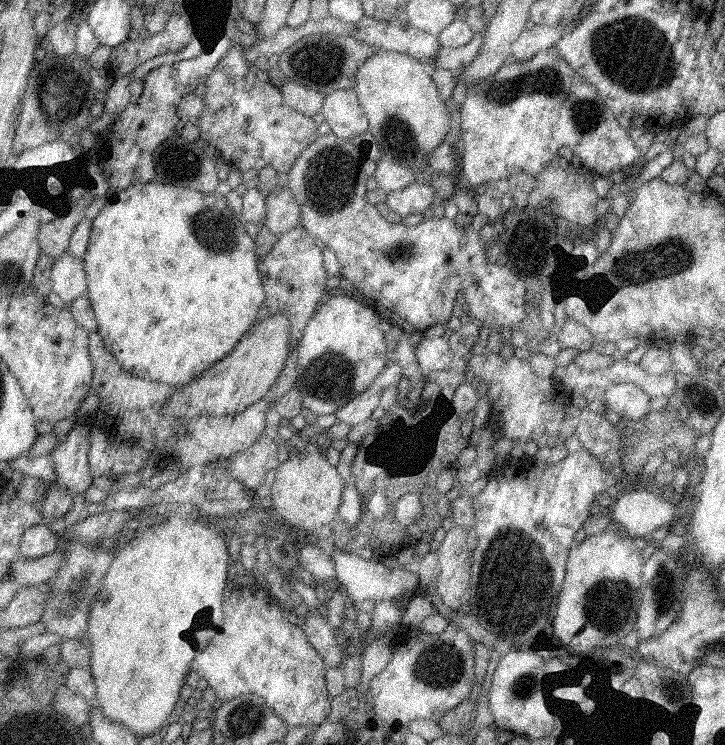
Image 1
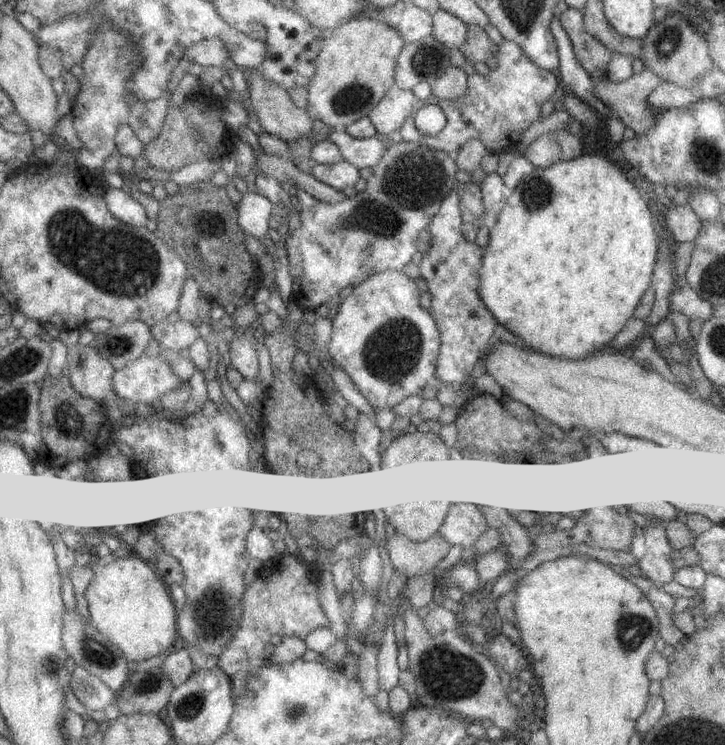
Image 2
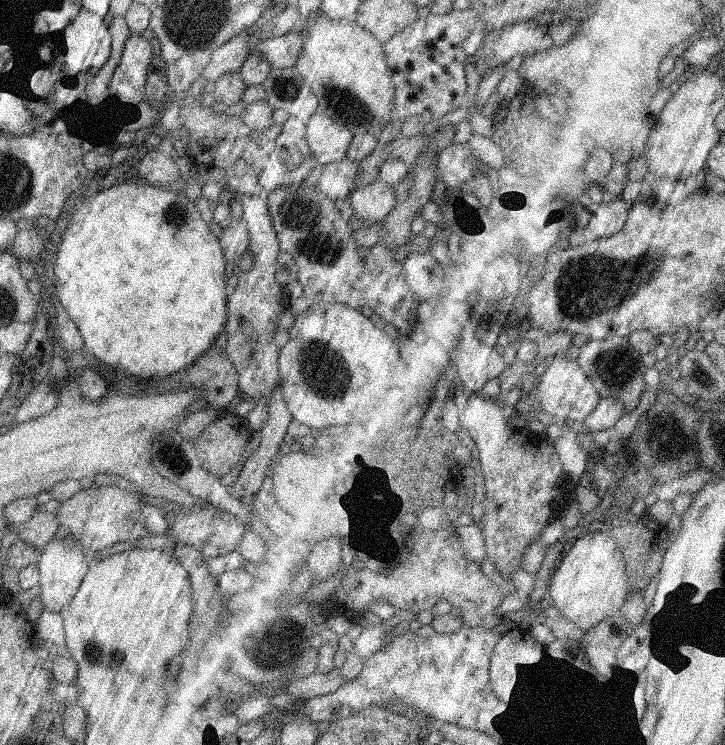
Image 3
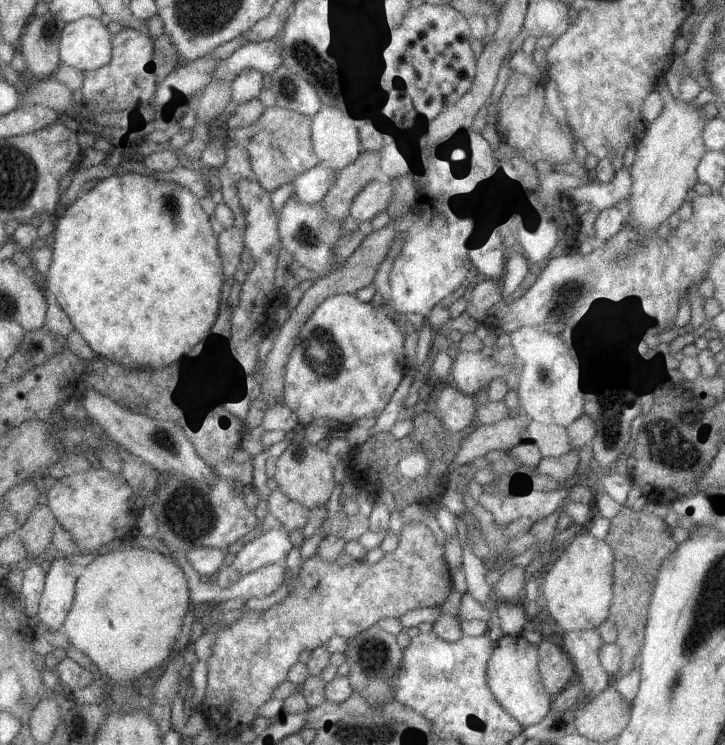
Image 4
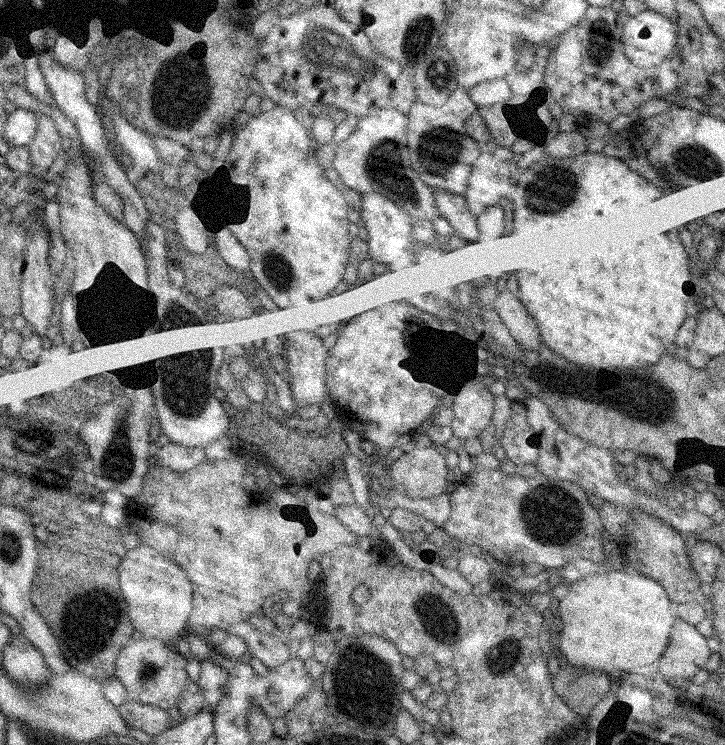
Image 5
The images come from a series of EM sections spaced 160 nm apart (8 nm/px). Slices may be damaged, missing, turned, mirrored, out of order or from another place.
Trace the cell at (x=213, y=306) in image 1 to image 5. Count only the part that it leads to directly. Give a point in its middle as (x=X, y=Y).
(x=603, y=274)

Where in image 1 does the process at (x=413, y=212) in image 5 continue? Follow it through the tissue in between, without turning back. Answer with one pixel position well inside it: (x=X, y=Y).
(x=342, y=110)

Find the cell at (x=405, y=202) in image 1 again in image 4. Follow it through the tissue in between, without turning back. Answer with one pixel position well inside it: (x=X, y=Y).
(x=374, y=199)

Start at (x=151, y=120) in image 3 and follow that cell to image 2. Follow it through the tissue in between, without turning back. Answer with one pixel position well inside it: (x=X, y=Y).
(x=629, y=100)

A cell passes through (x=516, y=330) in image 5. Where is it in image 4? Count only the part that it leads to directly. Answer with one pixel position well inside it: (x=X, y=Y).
(x=231, y=240)

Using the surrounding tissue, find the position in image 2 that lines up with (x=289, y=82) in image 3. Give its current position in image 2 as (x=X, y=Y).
(x=431, y=60)

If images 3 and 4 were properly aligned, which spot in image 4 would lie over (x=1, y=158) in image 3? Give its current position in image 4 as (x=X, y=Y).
(x=5, y=152)

